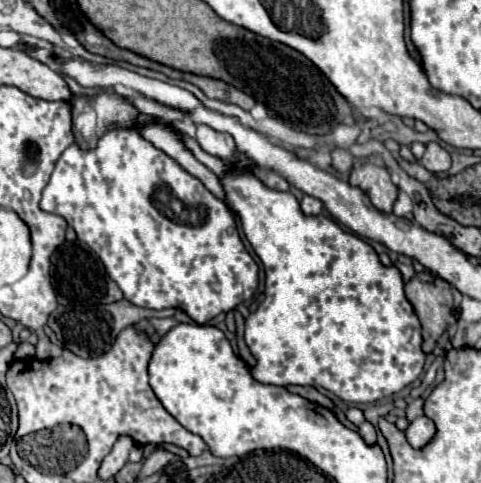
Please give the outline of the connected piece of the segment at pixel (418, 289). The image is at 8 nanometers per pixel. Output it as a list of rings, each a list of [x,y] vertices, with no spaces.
[[[430,271],[416,273],[404,285],[404,291],[406,291],[406,299],[414,307],[416,315],[420,319],[420,325],[422,325],[422,351],[424,353],[432,353],[432,349],[436,345],[436,339],[446,331],[446,327],[450,323],[456,321],[456,297],[458,297],[458,303],[460,303],[462,301],[462,293],[456,287],[452,287],[450,283],[446,283],[444,279],[440,279],[438,275],[430,273]]]

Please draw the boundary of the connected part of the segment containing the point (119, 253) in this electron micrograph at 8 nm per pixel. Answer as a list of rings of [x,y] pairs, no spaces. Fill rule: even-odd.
[[[114,129],[108,131],[100,137],[98,147],[96,149],[80,149],[76,143],[72,143],[56,161],[56,167],[52,171],[52,177],[48,181],[48,185],[42,191],[42,201],[40,201],[42,211],[46,213],[56,213],[60,217],[66,219],[66,223],[76,231],[78,239],[84,241],[104,263],[110,279],[122,289],[124,299],[134,303],[136,307],[146,307],[146,309],[166,309],[166,307],[174,307],[174,309],[182,309],[184,313],[188,313],[198,325],[208,323],[210,319],[214,319],[220,313],[228,313],[232,311],[238,303],[250,299],[258,287],[258,265],[254,263],[254,259],[250,257],[250,253],[244,249],[240,235],[238,235],[238,227],[236,227],[236,219],[230,213],[230,209],[224,205],[222,199],[214,197],[196,177],[192,177],[190,173],[186,173],[174,159],[170,159],[166,153],[162,153],[160,149],[156,149],[152,143],[148,143],[146,139],[142,139],[138,135],[138,131],[134,129]]]

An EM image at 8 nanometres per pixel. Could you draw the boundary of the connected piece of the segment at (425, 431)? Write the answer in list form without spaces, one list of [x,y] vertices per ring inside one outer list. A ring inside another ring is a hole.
[[[422,415],[422,417],[416,417],[416,419],[408,425],[408,429],[404,431],[404,435],[406,435],[406,441],[408,441],[414,449],[420,449],[420,447],[424,447],[424,445],[432,439],[434,431],[436,431],[434,423],[432,423],[428,417]]]

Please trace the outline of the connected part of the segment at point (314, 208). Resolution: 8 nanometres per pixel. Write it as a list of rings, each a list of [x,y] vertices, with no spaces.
[[[304,195],[304,199],[300,201],[300,207],[306,215],[318,215],[322,213],[322,201],[320,199],[314,199],[312,195]]]

